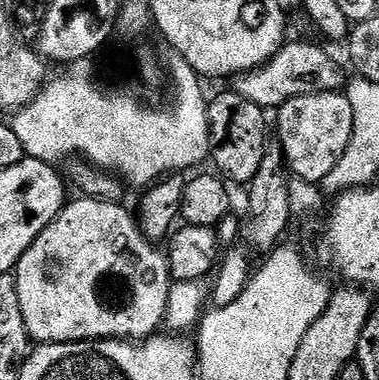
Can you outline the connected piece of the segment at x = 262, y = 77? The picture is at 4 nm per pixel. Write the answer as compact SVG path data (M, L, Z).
M284 42L279 52L264 63L244 75L238 76L237 90L245 101L264 109L278 109L285 101L298 95L312 95L326 91L338 91L344 86L343 71L335 64L335 59L327 51L322 51L315 43Z

